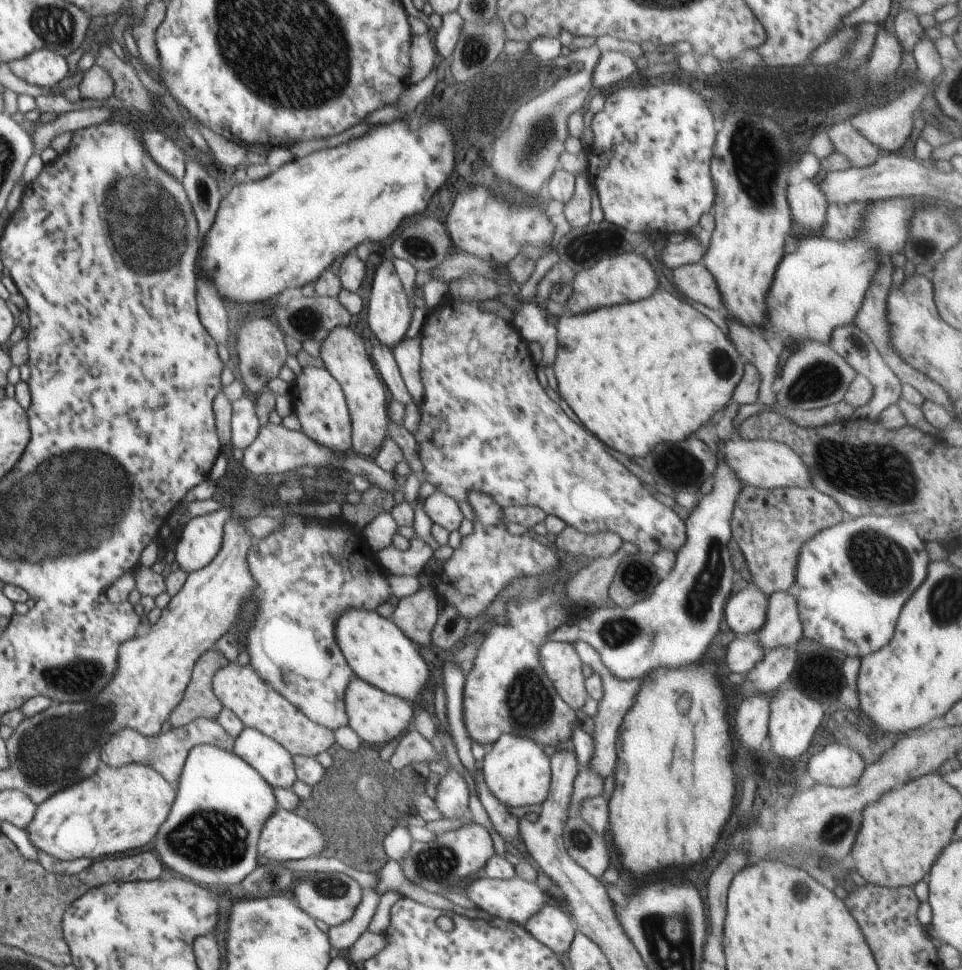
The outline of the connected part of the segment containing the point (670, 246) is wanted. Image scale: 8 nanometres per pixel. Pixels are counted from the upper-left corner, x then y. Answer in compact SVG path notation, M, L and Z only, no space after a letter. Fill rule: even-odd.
M704 235L700 236L700 241L687 238L678 244L669 242L662 252L662 262L672 270L684 265L700 263L707 253L708 242L710 240Z

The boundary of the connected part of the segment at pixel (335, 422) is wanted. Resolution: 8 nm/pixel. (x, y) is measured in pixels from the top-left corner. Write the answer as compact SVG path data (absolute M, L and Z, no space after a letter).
M314 366L302 368L302 372L295 376L290 392L293 404L293 413L298 418L302 433L310 440L332 450L332 454L346 455L352 452L352 418L348 404L336 378L326 370Z

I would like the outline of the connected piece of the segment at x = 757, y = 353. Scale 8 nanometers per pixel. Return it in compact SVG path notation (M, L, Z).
M726 318L730 339L737 352L745 362L758 370L760 386L758 386L757 400L763 404L775 402L778 387L776 374L779 363L778 356L771 349L759 328L744 326L736 320Z

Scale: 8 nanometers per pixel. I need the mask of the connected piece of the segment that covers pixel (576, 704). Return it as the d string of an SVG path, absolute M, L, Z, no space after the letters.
M546 641L538 652L544 674L556 688L564 703L575 711L582 709L589 698L582 674L582 662L572 643Z

